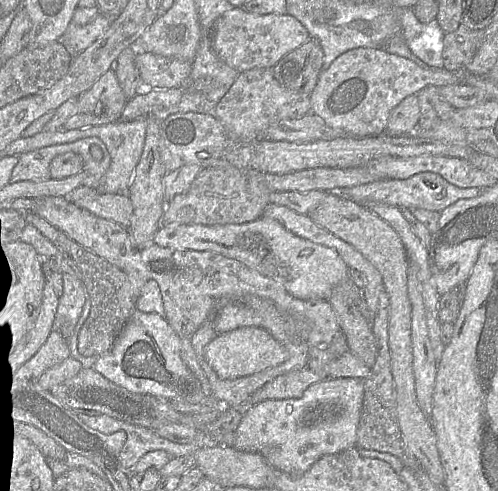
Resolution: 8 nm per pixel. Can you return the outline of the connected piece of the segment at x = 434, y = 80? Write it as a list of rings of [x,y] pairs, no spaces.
[[[355,48],[340,55],[329,68],[321,72],[317,86],[310,95],[311,113],[349,136],[380,136],[386,132],[390,113],[405,98],[416,95],[428,86],[453,84],[465,84],[462,73],[449,72],[443,67],[422,68],[411,60],[381,48]]]

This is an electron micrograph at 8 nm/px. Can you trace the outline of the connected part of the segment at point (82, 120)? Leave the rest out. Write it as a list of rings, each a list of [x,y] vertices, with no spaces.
[[[115,71],[105,73],[91,89],[77,98],[77,114],[64,125],[65,131],[105,125],[120,119],[128,102]]]

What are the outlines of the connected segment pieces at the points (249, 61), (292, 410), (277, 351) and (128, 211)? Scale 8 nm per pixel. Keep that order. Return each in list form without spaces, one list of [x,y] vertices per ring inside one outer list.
[[[236,6],[222,14],[212,30],[212,46],[218,57],[239,72],[253,68],[273,68],[284,56],[310,38],[305,26],[294,16],[285,14],[254,14]]]
[[[326,379],[309,386],[300,398],[266,400],[248,406],[232,436],[231,446],[259,453],[275,469],[300,475],[321,457],[356,445],[363,396],[363,380]]]
[[[241,327],[217,335],[205,348],[204,358],[221,379],[235,379],[275,367],[288,359],[284,344],[260,327]]]
[[[81,186],[64,198],[99,218],[129,230],[134,209],[128,194],[102,194],[97,189]]]

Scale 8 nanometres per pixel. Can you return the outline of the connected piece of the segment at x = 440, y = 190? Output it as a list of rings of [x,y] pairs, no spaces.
[[[424,172],[405,180],[377,180],[364,185],[338,189],[330,193],[365,207],[367,204],[383,203],[401,210],[422,209],[440,214],[460,200],[477,197],[481,191],[480,188],[458,188],[448,183],[438,174]]]

